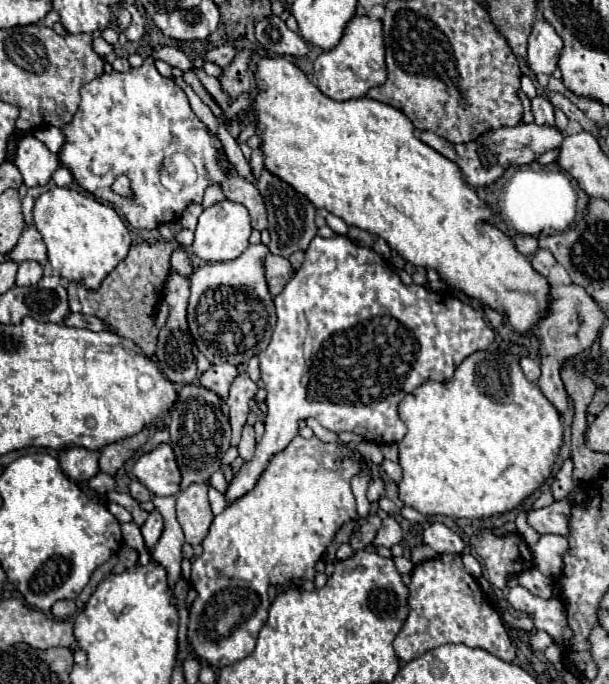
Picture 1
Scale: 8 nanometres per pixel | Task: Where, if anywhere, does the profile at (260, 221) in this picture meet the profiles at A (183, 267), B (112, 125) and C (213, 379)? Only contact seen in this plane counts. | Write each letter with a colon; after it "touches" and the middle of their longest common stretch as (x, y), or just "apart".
A: apart
B: touches (226, 178)
C: apart

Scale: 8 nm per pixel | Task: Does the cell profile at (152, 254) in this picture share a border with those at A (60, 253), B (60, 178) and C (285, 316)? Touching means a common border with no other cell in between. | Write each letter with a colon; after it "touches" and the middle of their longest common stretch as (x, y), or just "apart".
A: touches (104, 278)
B: apart
C: apart

